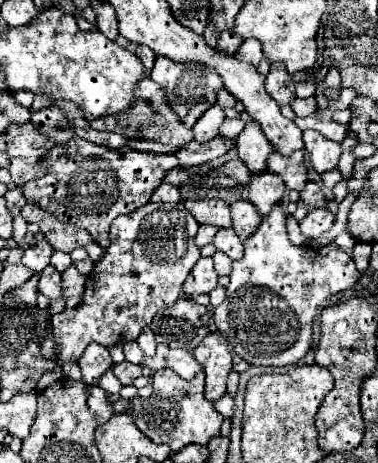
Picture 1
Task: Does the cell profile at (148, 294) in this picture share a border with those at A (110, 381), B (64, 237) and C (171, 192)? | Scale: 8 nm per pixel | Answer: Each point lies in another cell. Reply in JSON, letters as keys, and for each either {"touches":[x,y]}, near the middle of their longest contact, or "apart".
{"A":"apart","B":{"touches":[100,255]},"C":{"touches":[165,201]}}

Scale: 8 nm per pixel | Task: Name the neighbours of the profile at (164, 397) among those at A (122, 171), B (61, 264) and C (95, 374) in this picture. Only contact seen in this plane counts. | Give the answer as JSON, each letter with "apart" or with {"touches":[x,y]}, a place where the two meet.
{"A":"apart","B":"apart","C":"apart"}

